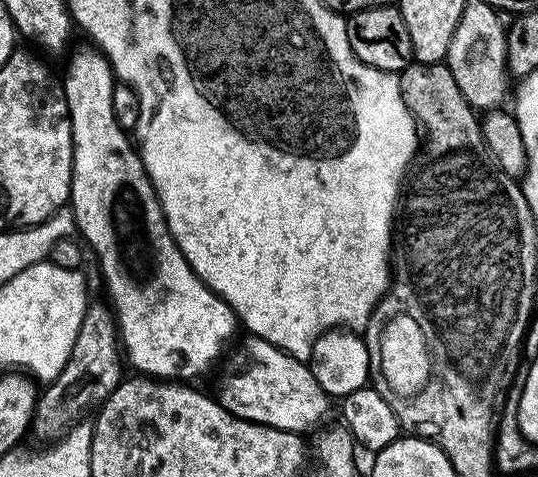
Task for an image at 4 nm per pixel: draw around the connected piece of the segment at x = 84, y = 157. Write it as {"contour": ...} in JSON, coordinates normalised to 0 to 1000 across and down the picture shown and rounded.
{"contour":[[[165,99],[128,111],[132,117],[123,134],[123,168],[113,170],[138,291],[126,434],[138,444],[143,493],[164,520],[167,509],[182,543],[182,562],[197,593],[195,627],[210,652],[232,761],[240,769],[243,763],[251,782],[273,792],[310,801],[361,801],[405,753],[405,761],[414,753],[422,736],[420,719],[437,711],[439,665],[435,652],[361,572],[361,560],[346,547],[320,499],[286,384],[264,346],[264,329],[243,287],[242,294],[234,287],[240,285],[236,270],[223,266],[212,245],[208,197],[216,174],[214,155],[197,128],[197,115],[182,107],[180,99]]]}

